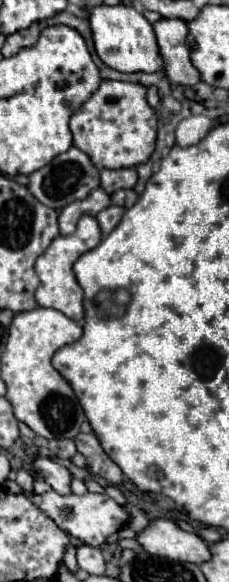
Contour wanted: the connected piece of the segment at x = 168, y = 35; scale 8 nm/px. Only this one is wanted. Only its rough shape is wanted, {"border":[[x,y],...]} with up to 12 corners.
{"border":[[179,18],[153,24],[169,84],[201,80],[191,64],[187,24]]}

